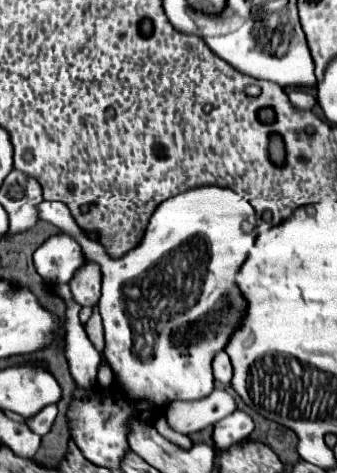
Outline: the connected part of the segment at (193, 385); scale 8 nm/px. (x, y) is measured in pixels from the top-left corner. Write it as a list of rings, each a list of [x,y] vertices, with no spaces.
[[[197,186],[183,190],[157,206],[141,242],[125,256],[114,260],[109,258],[99,242],[89,239],[81,232],[81,228],[75,224],[69,210],[61,202],[43,200],[39,204],[39,218],[55,224],[59,230],[73,236],[82,247],[84,257],[101,264],[103,272],[103,290],[99,300],[105,328],[103,352],[97,352],[95,346],[89,342],[77,316],[81,306],[73,302],[69,286],[53,286],[55,294],[61,296],[67,304],[65,355],[73,378],[81,386],[89,388],[97,380],[99,366],[107,362],[115,376],[113,386],[119,386],[119,390],[123,390],[123,394],[127,394],[127,398],[131,398],[133,402],[147,402],[159,410],[175,400],[199,400],[211,394],[211,362],[217,352],[223,352],[227,348],[231,334],[235,334],[235,328],[243,326],[243,318],[247,314],[247,300],[237,286],[237,274],[247,260],[247,252],[243,252],[243,226],[257,222],[257,214],[247,198],[233,188],[223,186]]]

